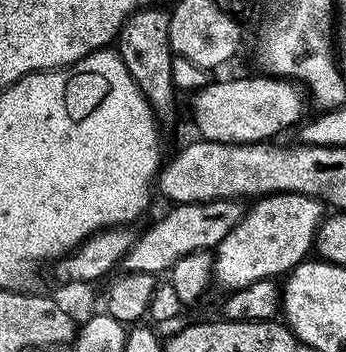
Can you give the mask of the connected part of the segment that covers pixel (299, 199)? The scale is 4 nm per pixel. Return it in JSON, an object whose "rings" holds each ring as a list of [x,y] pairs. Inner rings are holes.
{"rings":[[[275,192],[269,196],[261,196],[251,206],[253,208],[243,214],[241,221],[233,227],[224,241],[218,244],[212,263],[215,282],[218,281],[220,286],[226,288],[226,291],[240,290],[258,280],[277,278],[280,276],[278,274],[284,273],[298,264],[301,266],[307,260],[306,255],[313,250],[317,230],[324,213],[320,208],[312,207],[312,203],[314,203],[313,198],[302,192]]]}

